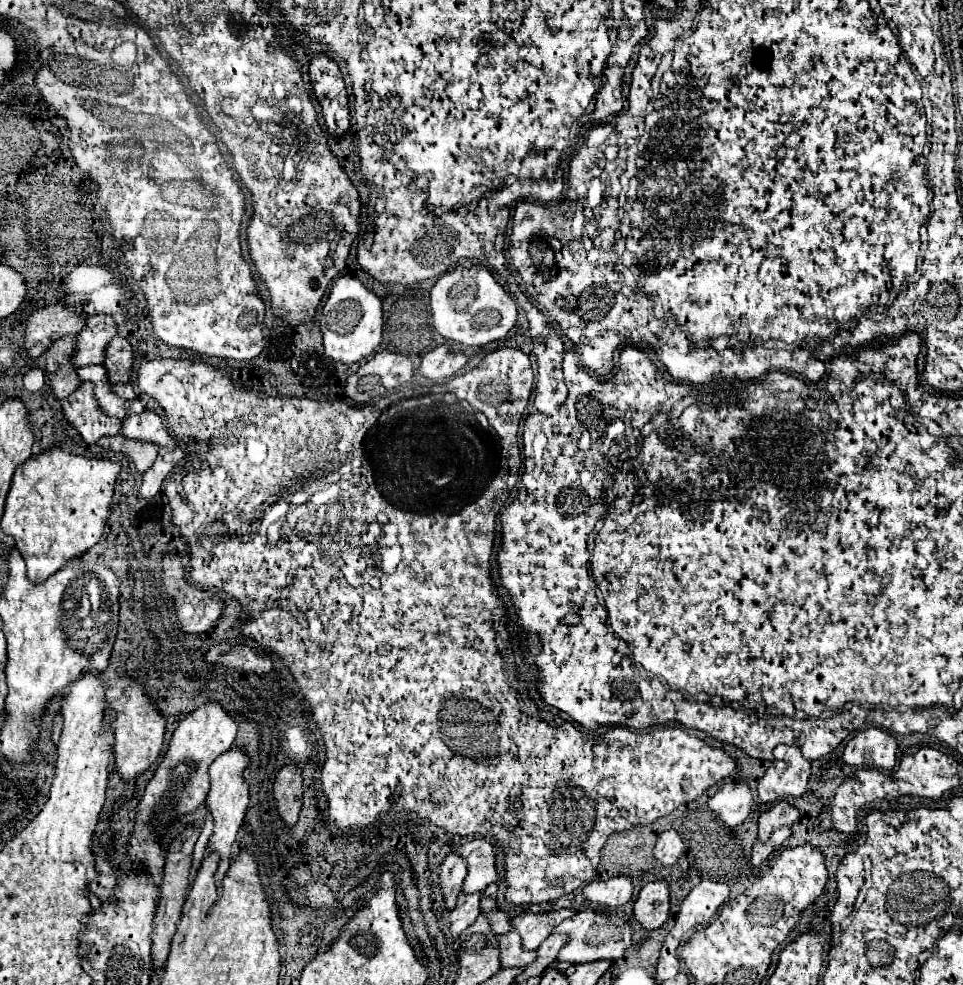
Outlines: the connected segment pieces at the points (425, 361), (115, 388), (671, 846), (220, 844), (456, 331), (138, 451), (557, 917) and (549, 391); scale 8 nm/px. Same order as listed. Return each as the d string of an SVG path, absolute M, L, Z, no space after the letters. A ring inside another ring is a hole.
M439 345L421 357L419 375L429 381L443 383L455 373L459 373L465 363L467 363L467 357L461 351L451 349L447 345Z
M113 337L109 347L105 349L105 363L109 387L121 399L135 399L135 391L131 387L131 367L133 367L133 351L127 339Z
M669 829L669 831L661 833L661 837L657 839L657 843L655 843L655 847L653 847L653 857L655 857L661 865L671 867L671 865L675 865L677 859L681 857L683 847L685 847L685 845L683 845L681 837L677 835L677 831L675 831L675 829Z
M231 747L223 755L219 755L215 759L215 763L209 767L209 777L211 777L209 783L211 783L211 787L209 787L205 805L207 805L207 811L213 817L215 827L213 827L213 835L209 837L207 849L211 853L219 855L219 867L215 871L217 889L221 887L221 881L223 881L223 877L225 877L225 873L229 869L229 847L237 837L237 831L239 831L239 827L243 823L243 817L245 817L245 809L249 805L249 785L247 785L247 781L243 777L247 767L249 767L249 757L245 755L245 751L241 751L237 747Z
M475 265L473 269L453 269L445 273L429 293L429 307L433 329L441 337L467 347L481 347L503 339L517 321L515 301L483 265Z
M117 435L117 437L111 437L109 439L109 447L117 453L123 453L131 459L131 463L135 465L137 473L143 473L147 471L155 457L157 457L157 451L159 447L157 445L151 445L151 443L141 443L141 441L133 441L133 439L127 439L123 435Z
M571 909L539 913L539 915L527 913L527 915L515 917L511 921L511 927L513 927L513 931L517 931L521 935L523 949L535 951L541 945L541 941L551 935L555 925L559 925L563 919L571 917L573 913L575 911L571 911Z
M521 301L519 305L525 309L527 319L529 319L529 333L531 333L531 339L533 339L533 353L537 357L535 407L543 415L553 415L553 411L557 411L557 407L561 407L561 403L565 403L565 399L567 399L567 387L565 387L563 373L561 373L561 361L563 361L563 355L565 355L563 341L561 341L561 335L557 333L557 329L553 329L549 319L533 307L529 301Z

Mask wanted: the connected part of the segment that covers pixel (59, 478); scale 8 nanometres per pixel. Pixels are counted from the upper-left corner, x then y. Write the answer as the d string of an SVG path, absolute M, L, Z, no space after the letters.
M59 449L31 456L16 469L1 519L1 529L13 535L15 547L27 563L27 577L31 583L43 583L71 559L85 553L99 541L119 471L121 465L115 461L89 459L63 453Z

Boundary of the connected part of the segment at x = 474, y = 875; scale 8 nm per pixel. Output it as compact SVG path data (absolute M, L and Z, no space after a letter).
M471 839L453 851L467 861L467 877L463 881L463 893L477 893L489 883L497 881L495 871L495 849L485 839Z

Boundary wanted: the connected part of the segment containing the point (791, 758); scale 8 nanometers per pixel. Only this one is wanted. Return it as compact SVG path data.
M777 745L775 759L769 765L763 779L757 783L757 795L761 803L775 803L785 797L801 797L807 789L811 763L803 759L799 747Z

